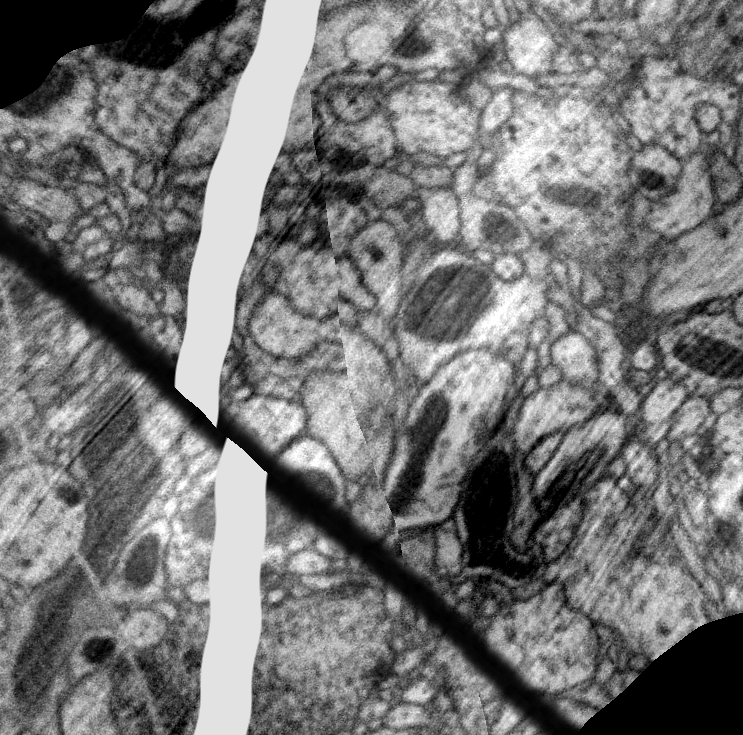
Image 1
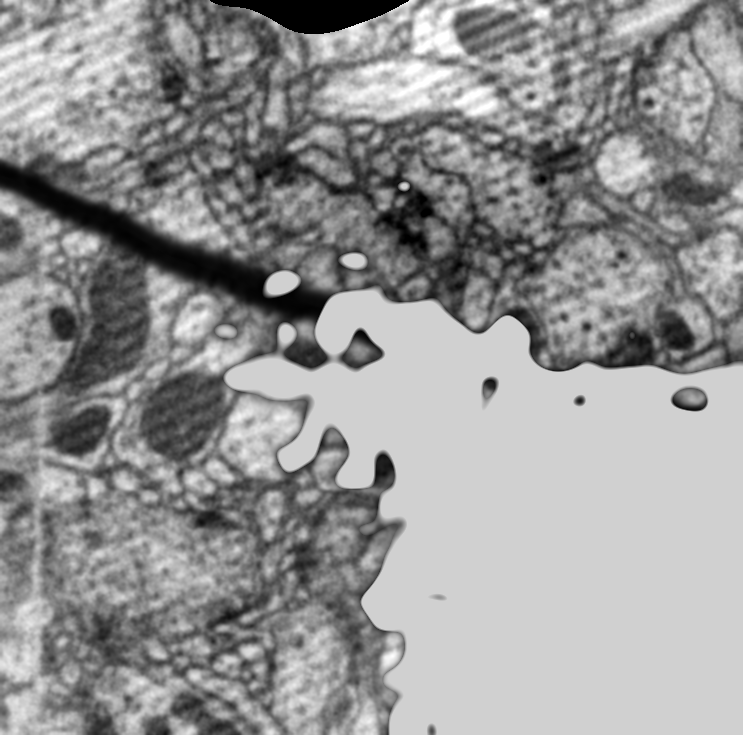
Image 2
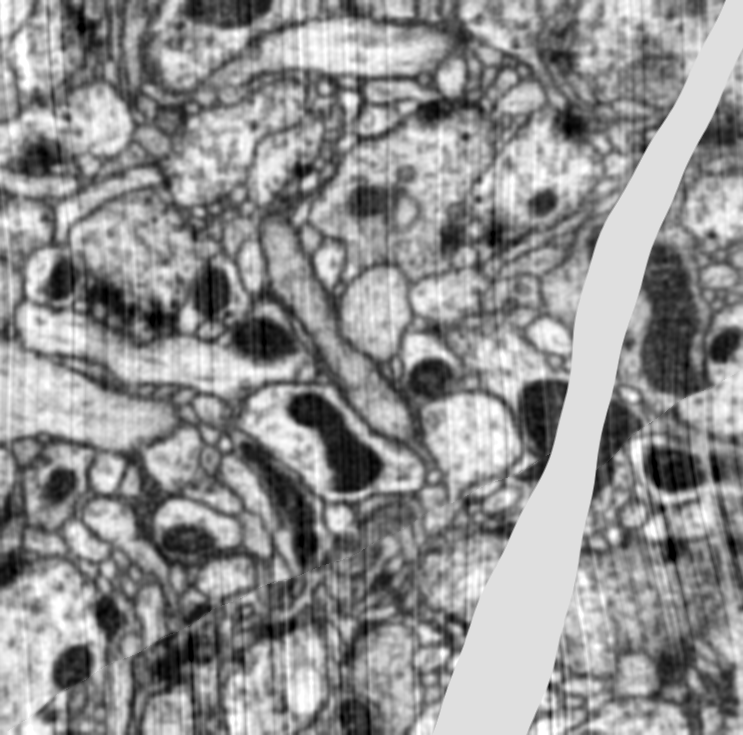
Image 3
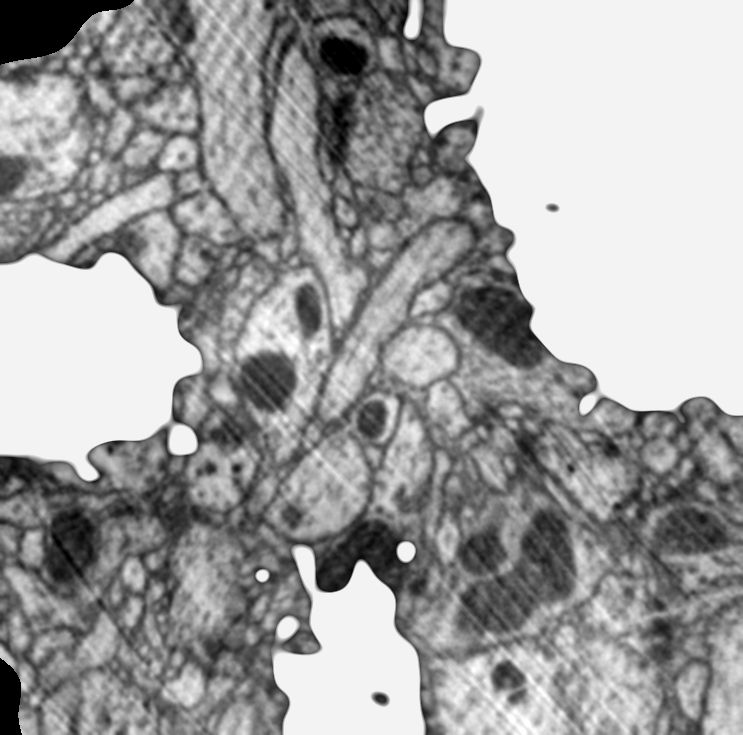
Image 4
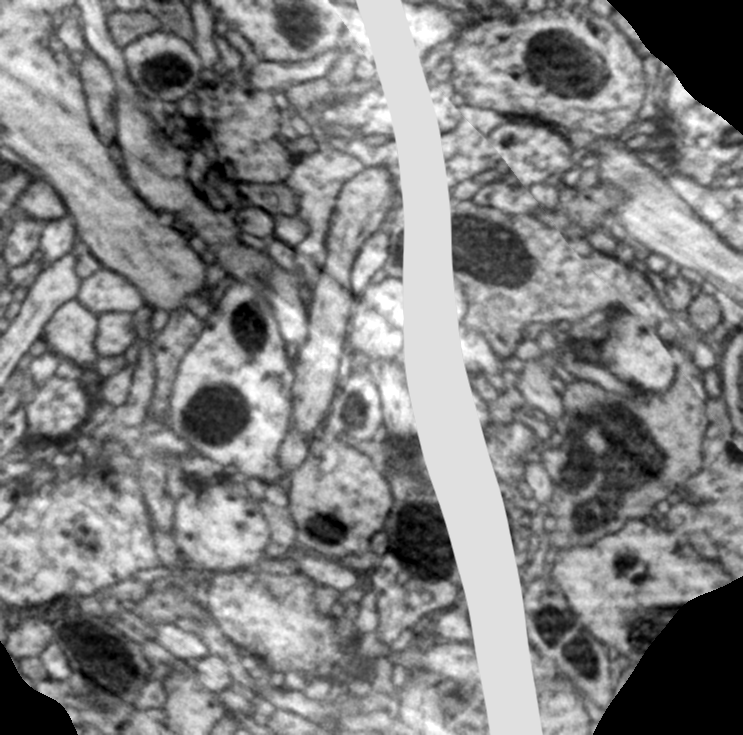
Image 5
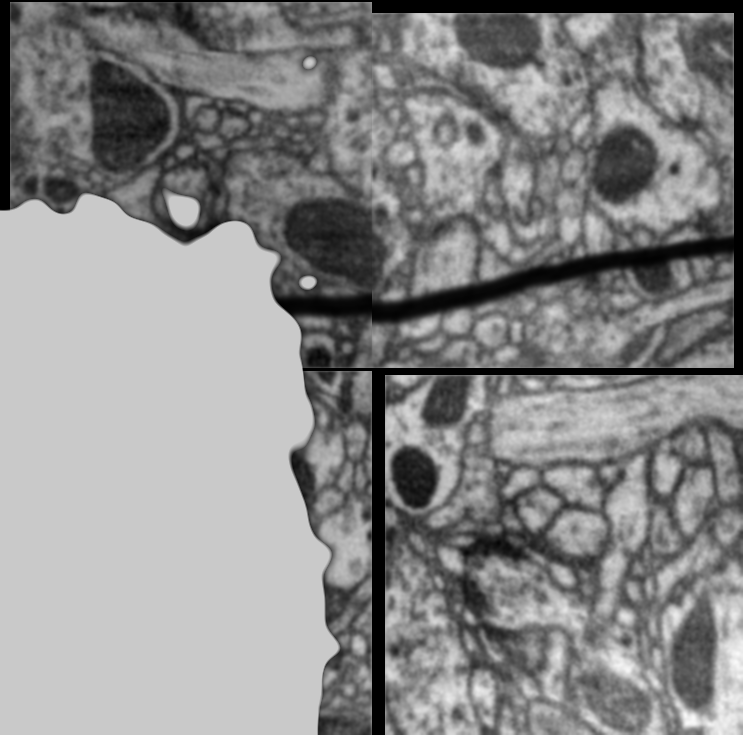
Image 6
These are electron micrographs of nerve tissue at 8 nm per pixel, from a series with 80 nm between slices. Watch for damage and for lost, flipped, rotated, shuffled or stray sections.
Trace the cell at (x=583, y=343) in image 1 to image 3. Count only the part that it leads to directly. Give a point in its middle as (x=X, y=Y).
(x=171, y=461)

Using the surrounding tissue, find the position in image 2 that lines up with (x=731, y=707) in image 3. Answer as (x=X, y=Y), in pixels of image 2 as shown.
(x=48, y=667)

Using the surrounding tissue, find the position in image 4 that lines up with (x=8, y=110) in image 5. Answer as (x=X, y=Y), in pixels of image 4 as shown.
(x=203, y=19)

